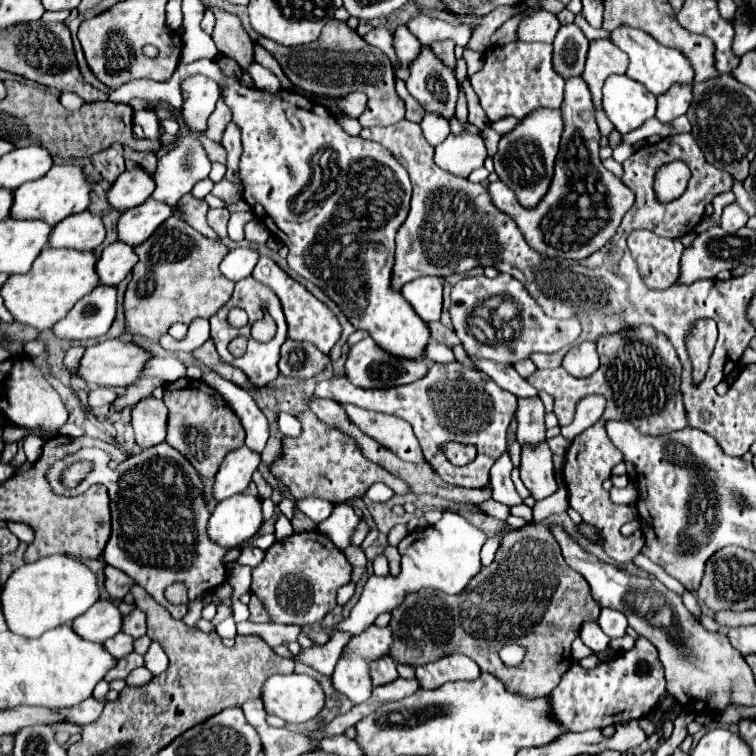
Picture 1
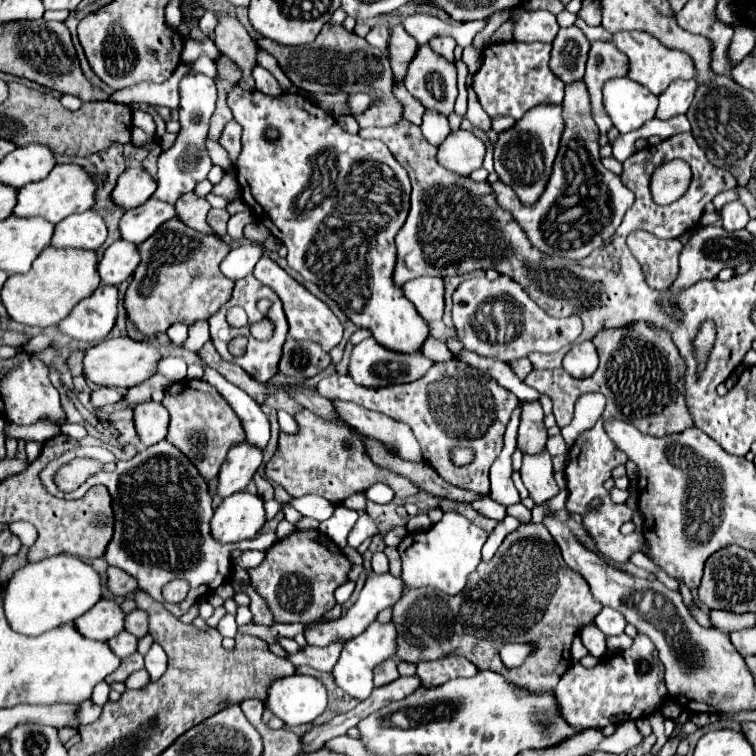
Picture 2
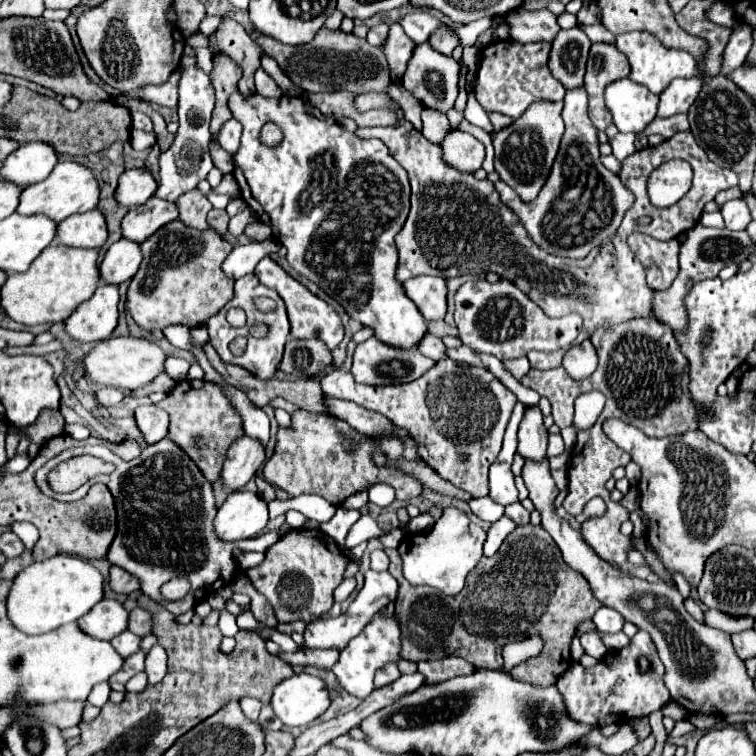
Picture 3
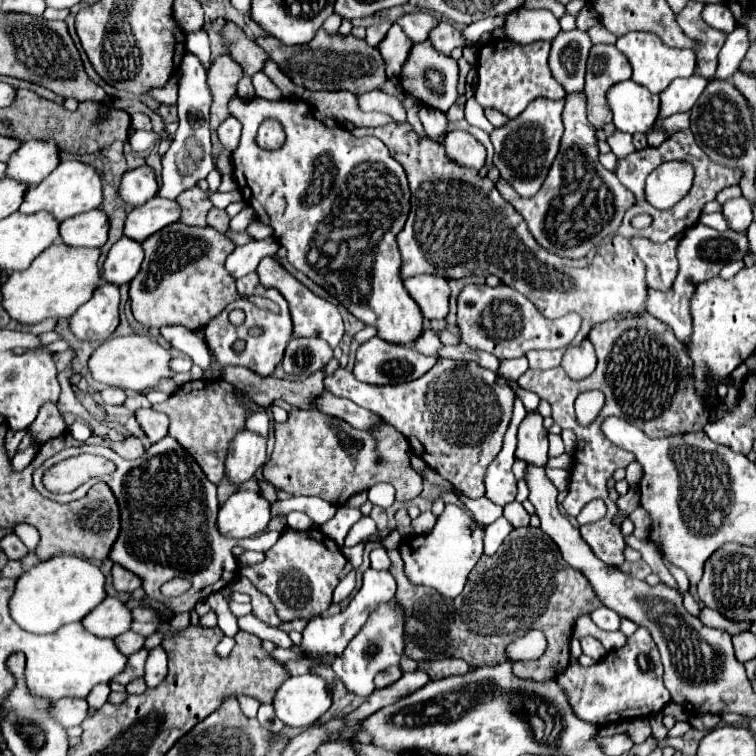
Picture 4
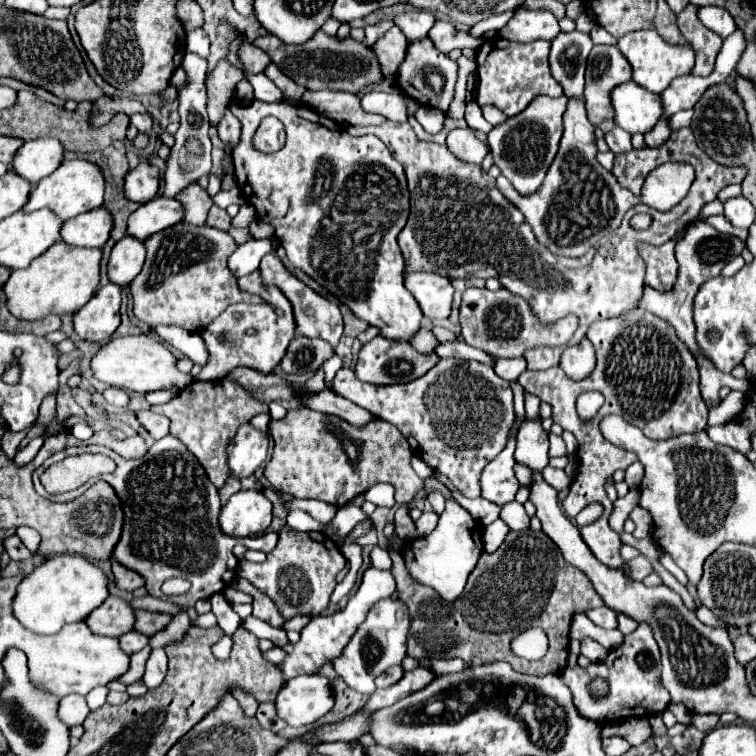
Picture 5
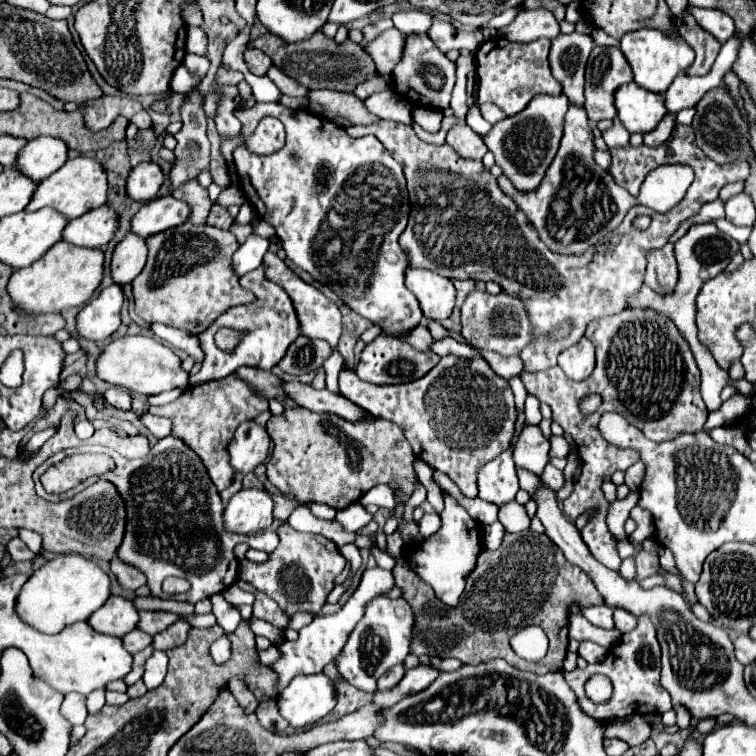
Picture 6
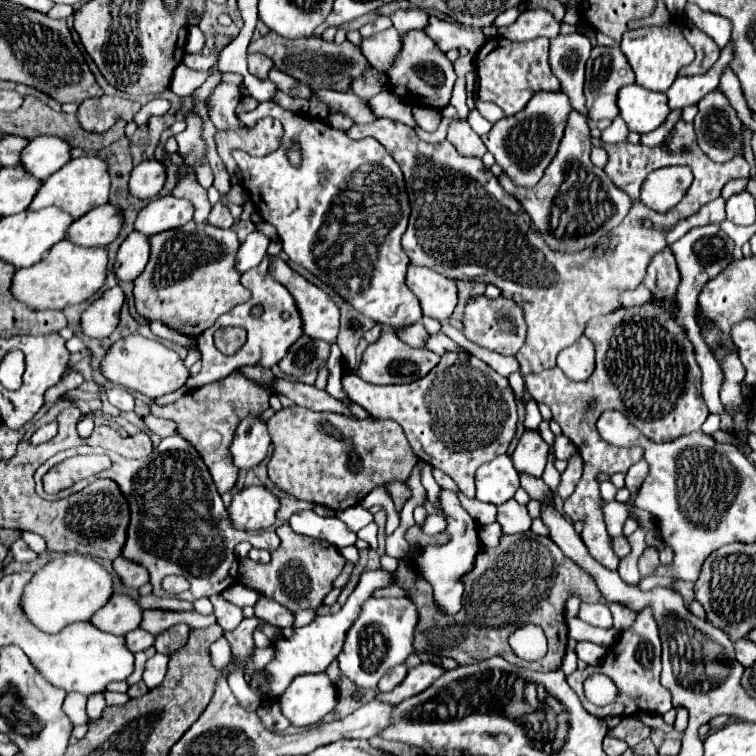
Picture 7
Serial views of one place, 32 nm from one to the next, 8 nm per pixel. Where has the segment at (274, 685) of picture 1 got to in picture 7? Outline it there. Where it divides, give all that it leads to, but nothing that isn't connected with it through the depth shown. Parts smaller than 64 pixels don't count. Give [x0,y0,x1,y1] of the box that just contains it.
[280,674,336,726]

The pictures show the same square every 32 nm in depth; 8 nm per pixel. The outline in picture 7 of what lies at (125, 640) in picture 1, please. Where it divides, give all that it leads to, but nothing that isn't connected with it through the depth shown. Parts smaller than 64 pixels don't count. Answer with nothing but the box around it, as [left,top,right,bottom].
[124,628,154,654]

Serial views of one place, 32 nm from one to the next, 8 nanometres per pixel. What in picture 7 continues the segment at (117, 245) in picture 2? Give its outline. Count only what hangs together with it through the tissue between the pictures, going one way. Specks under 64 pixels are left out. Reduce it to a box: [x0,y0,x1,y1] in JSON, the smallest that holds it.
[114,232,150,282]

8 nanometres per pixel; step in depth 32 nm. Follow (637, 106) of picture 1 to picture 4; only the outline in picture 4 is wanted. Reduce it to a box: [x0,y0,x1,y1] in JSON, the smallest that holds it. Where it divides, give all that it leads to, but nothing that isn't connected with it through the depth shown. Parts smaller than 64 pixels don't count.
[606,80,658,132]

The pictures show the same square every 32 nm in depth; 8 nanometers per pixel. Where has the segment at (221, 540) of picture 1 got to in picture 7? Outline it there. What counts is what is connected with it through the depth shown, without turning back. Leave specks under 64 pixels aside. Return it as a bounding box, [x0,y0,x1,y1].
[228,486,278,530]

